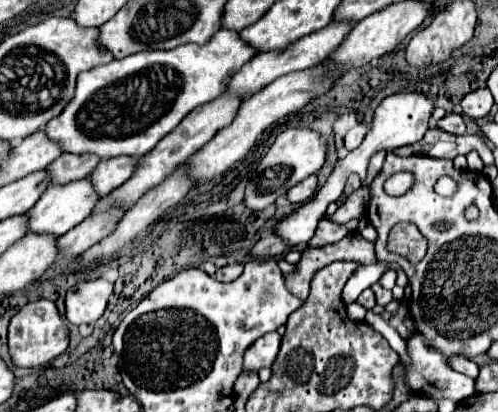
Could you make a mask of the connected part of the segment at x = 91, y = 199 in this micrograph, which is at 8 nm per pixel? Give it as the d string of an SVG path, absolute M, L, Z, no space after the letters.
M88 179L70 181L66 185L50 185L46 193L38 199L38 203L28 211L30 217L30 233L52 233L56 237L70 231L74 225L82 223L86 217L90 217L90 211L94 209L94 203L100 195L94 195L94 185Z

